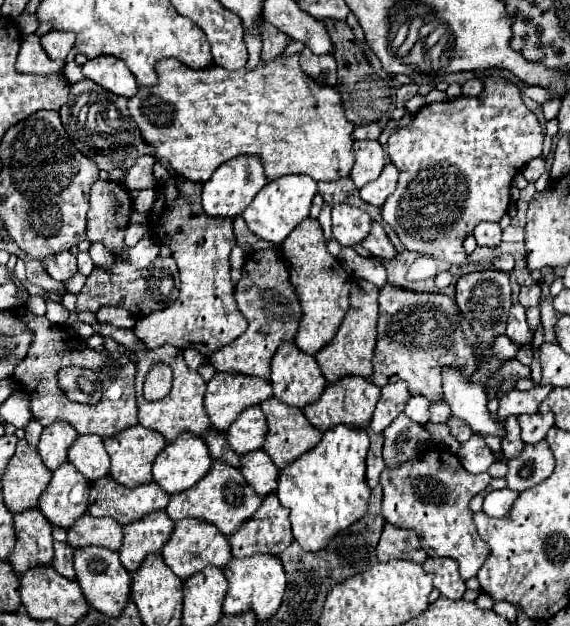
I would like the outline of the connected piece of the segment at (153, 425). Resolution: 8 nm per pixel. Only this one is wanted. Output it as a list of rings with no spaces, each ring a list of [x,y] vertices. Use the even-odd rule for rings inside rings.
[[[163,346],[159,350],[149,350],[149,348],[139,348],[135,350],[137,356],[137,374],[135,374],[135,390],[137,390],[137,408],[139,408],[139,424],[143,424],[145,428],[157,430],[161,432],[169,442],[175,440],[181,432],[193,432],[197,436],[201,436],[211,424],[209,424],[209,416],[203,408],[203,394],[205,394],[205,380],[187,368],[185,360],[183,360],[183,350],[179,350],[177,346]],[[155,362],[167,362],[173,368],[173,388],[171,392],[159,400],[159,402],[147,402],[143,398],[143,380],[145,374],[149,372],[149,366]]]

